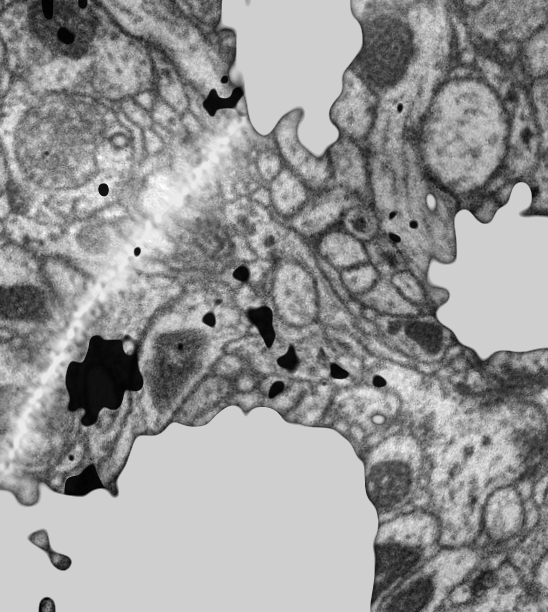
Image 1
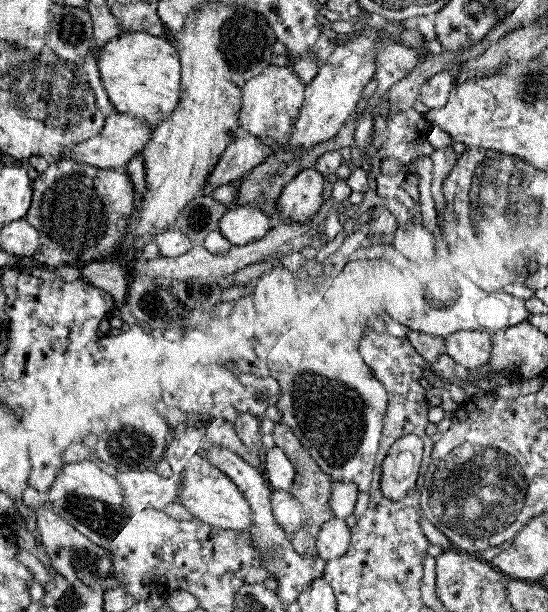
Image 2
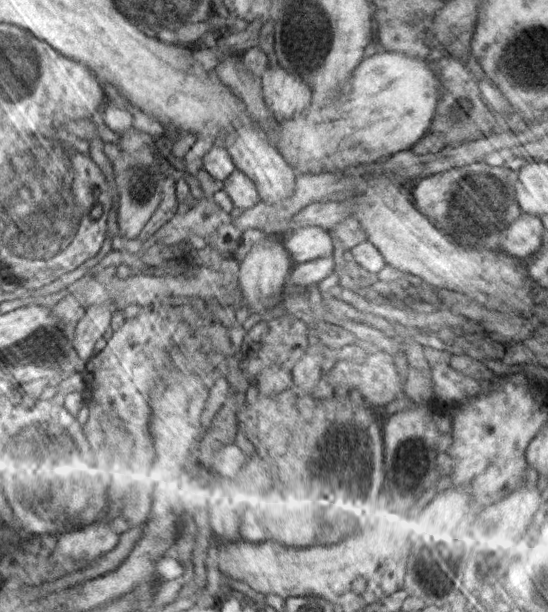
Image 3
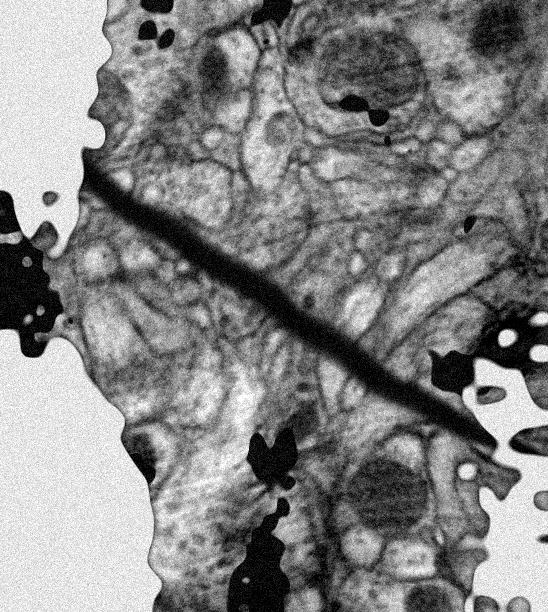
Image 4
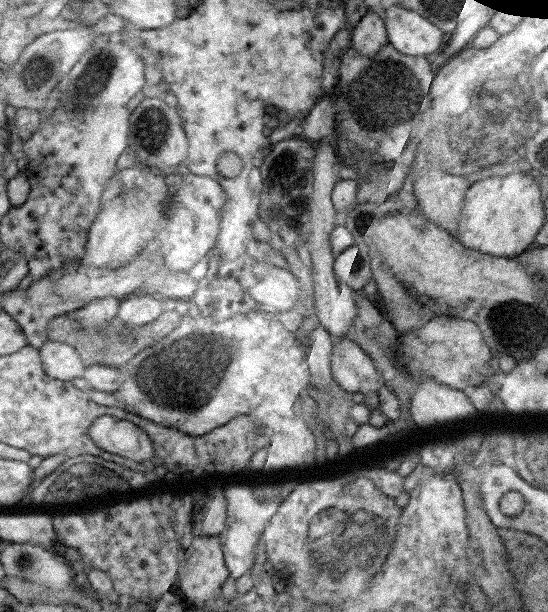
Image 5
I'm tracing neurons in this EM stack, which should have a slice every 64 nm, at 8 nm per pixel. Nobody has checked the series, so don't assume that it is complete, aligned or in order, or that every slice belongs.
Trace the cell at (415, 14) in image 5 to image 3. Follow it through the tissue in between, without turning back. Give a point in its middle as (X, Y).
(537, 188)

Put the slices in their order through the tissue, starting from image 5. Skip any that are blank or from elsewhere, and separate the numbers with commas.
5, 2, 4, 1, 3

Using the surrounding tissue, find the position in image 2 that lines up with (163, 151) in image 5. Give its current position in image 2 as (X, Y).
(147, 432)

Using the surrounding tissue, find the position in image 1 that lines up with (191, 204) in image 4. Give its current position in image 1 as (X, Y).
(142, 308)

